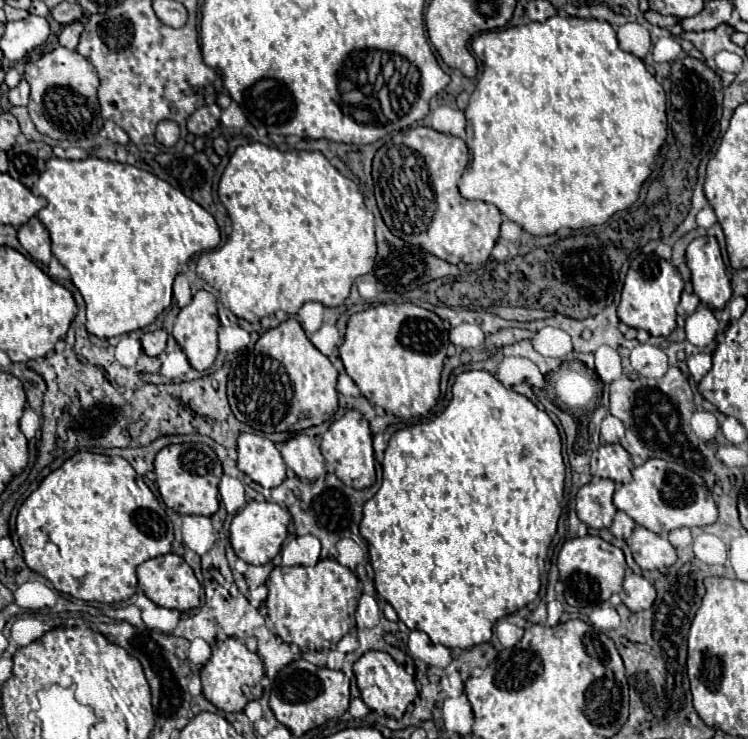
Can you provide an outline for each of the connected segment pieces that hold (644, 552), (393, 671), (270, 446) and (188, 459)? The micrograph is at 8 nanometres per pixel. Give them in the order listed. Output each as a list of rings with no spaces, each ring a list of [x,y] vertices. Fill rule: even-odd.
[[[640,525],[634,529],[634,533],[628,537],[626,543],[640,569],[652,571],[676,563],[676,549],[670,545],[670,541]]]
[[[366,651],[356,663],[354,663],[354,675],[356,675],[356,683],[362,695],[362,701],[378,711],[384,713],[388,717],[400,719],[406,711],[406,707],[416,699],[418,689],[414,683],[414,677],[406,673],[404,665],[396,663],[388,653],[384,651]]]
[[[260,435],[238,437],[238,469],[264,489],[278,487],[286,479],[286,463],[274,443]]]
[[[180,443],[168,445],[158,451],[154,459],[156,485],[164,503],[180,515],[214,515],[218,503],[218,483],[222,477],[222,463],[216,453],[204,443]]]

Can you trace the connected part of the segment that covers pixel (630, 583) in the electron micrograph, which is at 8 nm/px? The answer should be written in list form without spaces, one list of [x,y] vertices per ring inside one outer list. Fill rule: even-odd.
[[[628,573],[624,579],[624,591],[620,593],[620,597],[630,611],[644,611],[652,607],[656,599],[656,589],[642,575]]]

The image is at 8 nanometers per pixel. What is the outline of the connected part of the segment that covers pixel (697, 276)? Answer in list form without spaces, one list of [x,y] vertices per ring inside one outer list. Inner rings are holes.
[[[698,237],[686,249],[686,263],[692,271],[694,293],[712,309],[724,309],[732,297],[726,267],[716,237]]]

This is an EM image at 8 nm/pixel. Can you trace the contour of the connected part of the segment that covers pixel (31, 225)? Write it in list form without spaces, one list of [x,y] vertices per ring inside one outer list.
[[[32,217],[28,223],[24,223],[18,229],[18,239],[20,239],[20,245],[30,253],[30,257],[34,261],[40,261],[44,265],[50,263],[50,259],[52,259],[50,235],[38,217]]]

